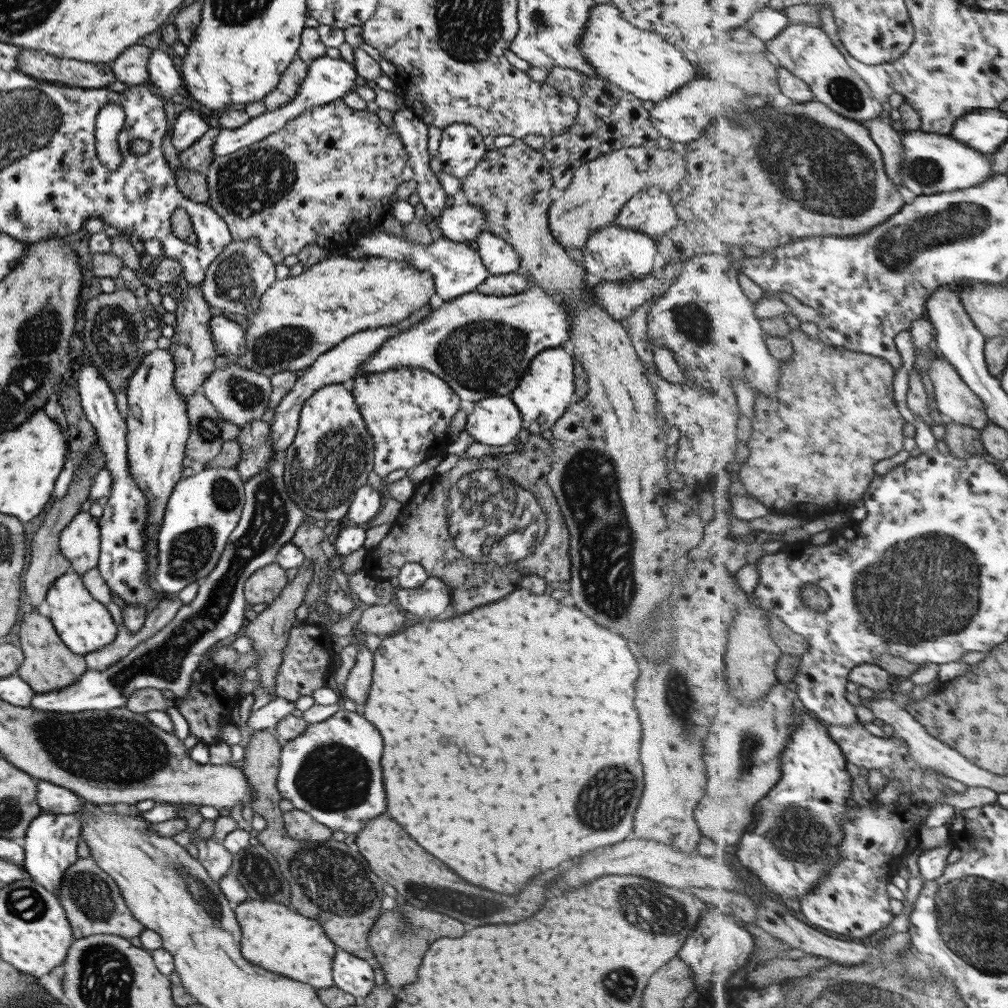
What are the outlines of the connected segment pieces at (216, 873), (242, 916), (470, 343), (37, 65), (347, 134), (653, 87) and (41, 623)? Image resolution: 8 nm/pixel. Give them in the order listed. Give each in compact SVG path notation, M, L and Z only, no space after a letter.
M214 837L200 839L198 844L198 860L208 874L219 884L219 880L228 872L233 861L233 854Z
M254 899L242 902L236 908L236 918L242 928L242 956L246 960L262 966L264 970L306 982L317 990L334 985L332 965L338 948L324 934L320 924L316 924L316 920L294 912L284 904Z
M536 285L529 287L520 294L512 296L488 296L478 291L467 292L466 294L462 294L462 296L457 296L456 298L444 301L444 304L438 306L438 308L432 307L428 316L421 320L422 322L418 322L416 326L408 328L406 332L402 332L402 334L398 334L398 336L394 336L394 338L384 341L379 346L379 349L361 366L361 371L356 373L354 377L362 374L372 374L373 372L386 372L398 368L399 366L415 366L416 368L428 370L430 373L444 379L462 400L468 400L468 402L475 403L484 398L488 398L490 395L510 395L511 390L516 388L518 382L522 380L525 371L530 368L529 364L531 363L531 360L538 355L539 352L550 348L562 347L565 342L570 341L570 328L572 328L569 321L570 316L571 312L561 304L561 296L559 296L559 294L557 294L557 296L552 296Z
M36 49L21 50L17 59L21 71L41 81L85 89L116 87L111 63L60 58Z
M336 99L329 103L306 109L295 119L289 120L284 125L284 128L269 134L260 142L255 142L250 146L232 152L232 154L214 158L209 164L209 172L206 175L208 193L210 194L210 200L207 205L214 209L220 218L224 219L224 223L228 225L234 241L246 241L250 237L258 239L260 248L264 253L268 254L268 257L274 263L282 263L287 256L298 255L302 252L302 248L310 245L319 246L328 254L333 255L351 246L356 246L359 236L377 229L385 218L391 214L390 197L395 194L398 185L403 181L400 175L408 161L409 154L406 152L405 144L403 144L401 136L395 129L392 129L392 126L384 128L376 113L370 113L366 109L356 110L350 108L342 99Z
M612 3L596 4L591 10L579 45L583 48L586 60L595 68L595 74L640 100L657 103L702 75L678 47L658 33L636 28L624 20Z
M30 610L24 614L18 636L20 636L22 644L20 648L23 650L24 660L16 675L22 678L36 694L68 688L70 684L80 680L80 676L84 676L84 672L88 670L85 655L74 654L56 634L52 621L42 616L38 610Z

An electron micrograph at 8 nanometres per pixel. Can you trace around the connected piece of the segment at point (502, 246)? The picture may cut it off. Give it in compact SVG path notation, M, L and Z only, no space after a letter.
M488 231L482 232L477 242L477 254L490 275L514 274L520 270L520 251L509 242Z

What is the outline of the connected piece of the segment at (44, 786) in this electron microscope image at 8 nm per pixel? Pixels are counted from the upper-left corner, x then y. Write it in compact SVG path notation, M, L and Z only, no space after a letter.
M37 780L38 806L54 815L73 814L82 810L85 801L71 790L48 781Z

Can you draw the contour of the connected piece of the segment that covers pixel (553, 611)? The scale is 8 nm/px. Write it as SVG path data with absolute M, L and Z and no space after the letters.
M518 587L510 593L510 596L506 595L504 600L498 600L494 604L486 604L486 606L480 606L480 608L474 608L472 612L464 614L464 616L458 616L458 618L450 618L450 620L444 620L444 622L438 622L436 618L432 619L432 622L422 622L422 624L416 623L416 626L412 625L404 632L397 631L395 634L390 634L384 638L380 646L373 652L373 664L374 672L372 672L372 686L370 686L370 692L368 692L368 700L366 700L366 708L364 708L364 716L368 718L368 722L372 722L382 738L384 738L384 756L382 756L382 768L384 768L384 790L386 790L386 798L388 798L388 812L390 816L426 850L430 852L432 856L440 858L442 862L446 862L458 876L466 878L468 882L476 884L476 886L484 886L484 888L490 888L494 892L502 892L502 894L514 894L514 892L520 892L524 888L524 884L536 876L536 874L542 874L550 868L556 868L558 864L574 858L574 856L582 856L586 854L588 850L592 848L598 848L598 846L608 846L608 844L619 843L626 839L628 833L633 830L633 818L635 815L636 807L640 803L642 798L642 791L644 790L644 772L642 772L642 766L638 762L638 756L640 756L640 736L642 736L642 728L640 728L640 720L638 720L638 712L636 712L636 706L634 706L634 684L636 684L636 678L638 678L638 664L636 664L636 658L634 654L630 652L628 644L624 638L620 638L618 634L610 632L608 628L596 624L590 616L584 616L578 608L574 606L566 606L566 604L560 604L558 600L550 598L548 594L544 593L542 596L534 596L529 590Z

